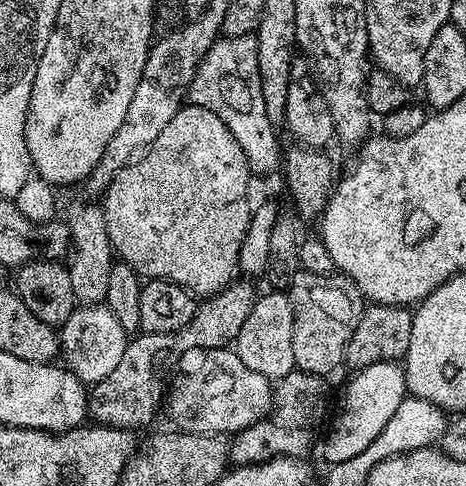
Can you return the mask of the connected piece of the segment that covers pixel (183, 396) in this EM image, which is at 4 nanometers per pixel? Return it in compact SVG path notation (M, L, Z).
M230 347L188 349L177 359L177 367L178 376L168 387L164 411L170 414L179 432L233 437L266 418L272 410L271 380L248 369Z

